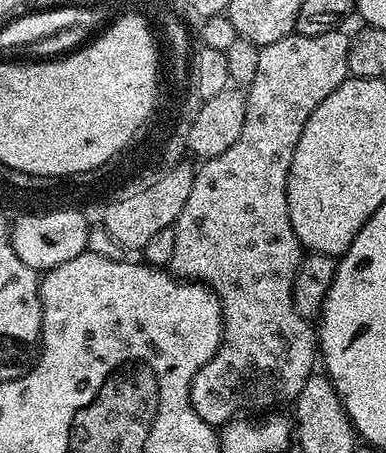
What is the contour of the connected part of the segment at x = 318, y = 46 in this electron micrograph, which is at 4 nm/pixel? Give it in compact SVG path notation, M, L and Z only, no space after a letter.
M338 28L315 36L303 36L294 32L283 40L275 40L271 44L260 47L259 65L255 68L255 80L247 87L245 99L247 116L243 120L243 132L239 132L239 140L235 140L235 144L231 144L231 148L227 148L227 152L219 152L219 156L206 158L196 167L191 184L191 196L187 196L187 204L183 204L183 212L179 212L176 222L171 227L175 232L175 256L171 263L172 273L178 279L192 280L201 283L202 286L209 287L221 302L221 321L223 323L221 343L215 356L211 360L207 360L207 364L203 364L203 368L197 370L197 375L194 376L189 389L189 393L193 395L194 406L197 407L208 426L220 428L226 422L233 421L242 412L249 412L245 410L269 412L277 408L280 402L287 401L288 398L289 401L296 400L299 392L303 392L303 384L307 384L307 380L315 373L315 367L318 365L319 343L314 323L297 311L293 299L293 285L295 284L297 269L301 266L303 247L295 236L295 228L291 228L291 216L287 208L287 176L291 168L291 160L295 156L295 144L299 144L299 136L303 136L303 128L307 124L311 112L315 112L315 108L319 108L319 104L323 104L323 100L327 100L327 96L331 96L331 92L335 92L335 88L339 88L339 84L343 84L345 79L350 77L348 50L351 38L348 33L345 35L343 31L344 29Z

